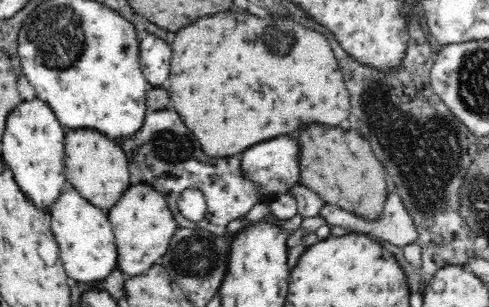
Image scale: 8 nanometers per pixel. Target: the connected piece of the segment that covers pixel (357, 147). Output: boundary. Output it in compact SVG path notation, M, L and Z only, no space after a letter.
M313 121L304 123L291 134L297 141L300 184L316 192L326 203L343 207L364 218L379 218L387 196L386 176L369 144L353 130L318 125Z

